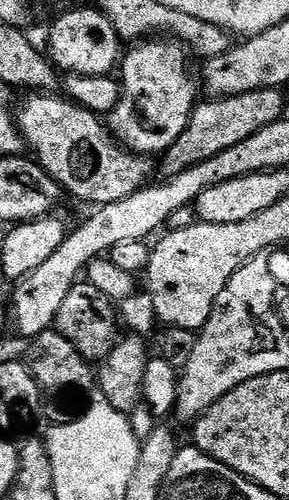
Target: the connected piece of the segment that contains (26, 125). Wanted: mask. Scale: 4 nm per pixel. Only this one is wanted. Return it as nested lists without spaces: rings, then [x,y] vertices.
[[[52,93],[29,94],[27,96],[28,104],[21,111],[19,108],[18,126],[27,148],[33,151],[31,154],[34,156],[35,162],[39,163],[44,172],[60,184],[67,194],[69,191],[74,198],[81,199],[84,203],[103,205],[122,201],[149,182],[149,160],[147,158],[134,155],[131,151],[121,147],[101,116],[95,115],[93,111],[88,111],[84,107],[79,107],[78,104],[67,98],[55,99],[56,97]]]

